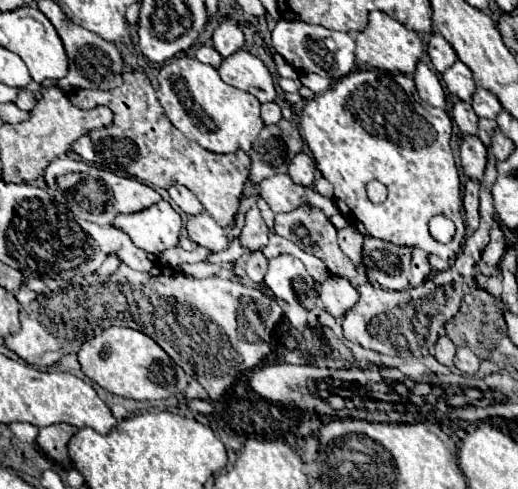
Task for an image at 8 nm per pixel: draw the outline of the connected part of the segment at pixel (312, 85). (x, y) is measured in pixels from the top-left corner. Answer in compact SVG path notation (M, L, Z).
M314 73L300 75L300 81L302 81L304 87L312 89L314 93L322 93L322 91L326 91L326 89L330 87L330 81L328 81L328 79L324 79L324 77L320 77L320 75L314 75Z

